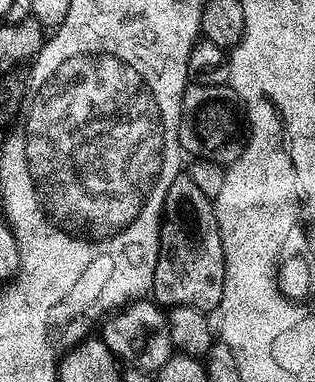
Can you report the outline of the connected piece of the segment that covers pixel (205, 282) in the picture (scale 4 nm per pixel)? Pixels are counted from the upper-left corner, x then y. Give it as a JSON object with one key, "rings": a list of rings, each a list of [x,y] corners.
{"rings":[[[178,175],[166,193],[151,295],[161,306],[194,306],[208,314],[219,309],[223,289],[224,251],[213,201],[198,190],[194,178]]]}

